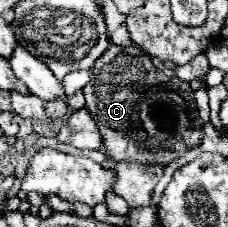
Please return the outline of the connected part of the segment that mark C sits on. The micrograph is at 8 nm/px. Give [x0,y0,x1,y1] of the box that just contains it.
[82,45,204,165]

